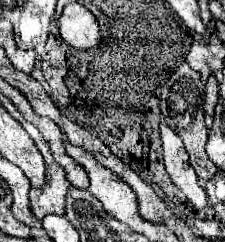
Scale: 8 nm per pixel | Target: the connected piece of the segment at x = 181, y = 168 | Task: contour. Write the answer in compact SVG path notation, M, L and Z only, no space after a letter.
M163 122L159 124L161 132L161 142L163 142L163 156L165 156L165 168L175 182L177 188L185 192L185 196L191 200L195 208L205 208L207 206L207 196L203 186L199 184L199 178L195 170L189 164L189 156L183 148L181 138Z

